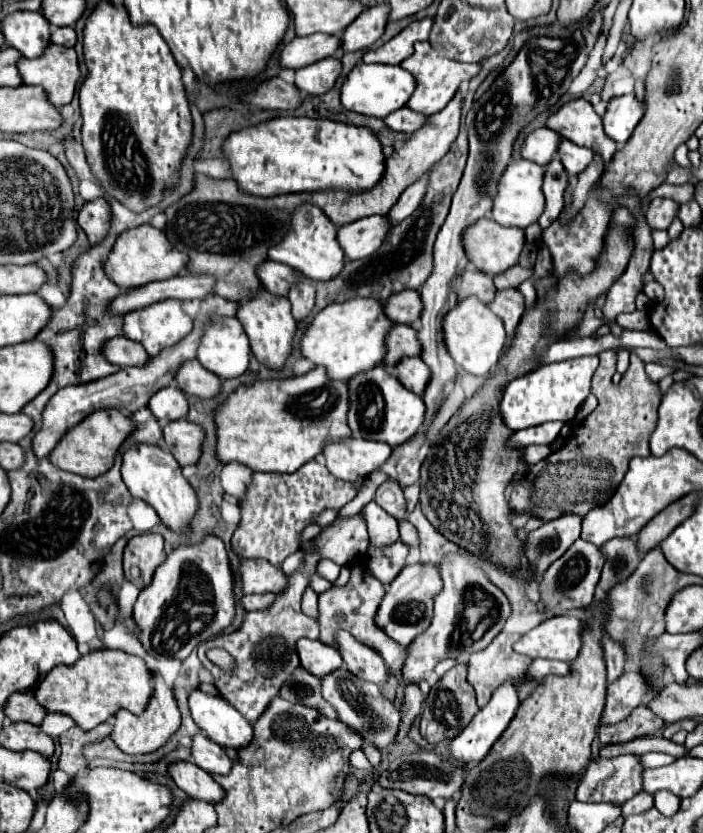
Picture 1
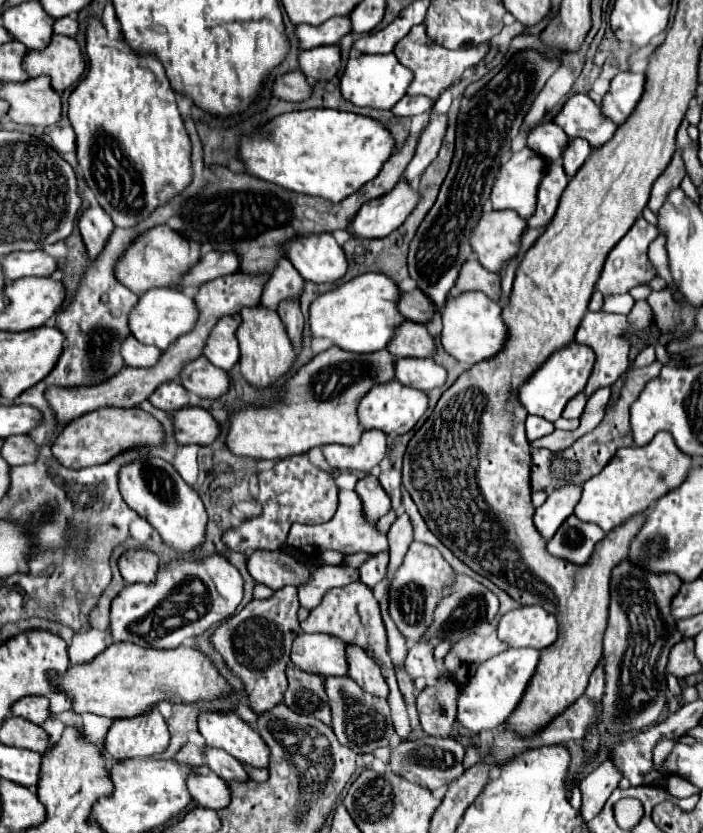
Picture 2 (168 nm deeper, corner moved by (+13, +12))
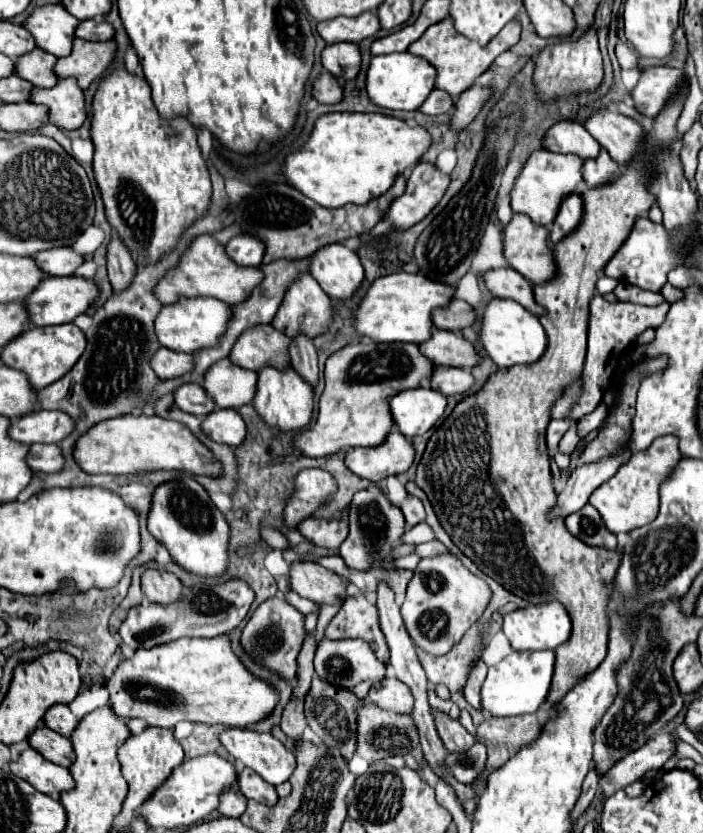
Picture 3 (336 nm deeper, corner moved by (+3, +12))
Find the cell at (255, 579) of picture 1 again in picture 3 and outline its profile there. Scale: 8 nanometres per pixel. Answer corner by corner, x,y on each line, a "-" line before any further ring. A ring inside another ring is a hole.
314,561
290,563
288,579
290,579
290,589
294,593
314,601
316,605
336,603
346,593
342,579

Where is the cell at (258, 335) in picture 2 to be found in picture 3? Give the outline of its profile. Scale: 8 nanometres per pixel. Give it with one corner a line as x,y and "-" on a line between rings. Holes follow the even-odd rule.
288,365
286,369
266,367
258,371
258,385
254,395
254,407
260,413
260,417
280,431
300,431
310,423
312,415
312,387

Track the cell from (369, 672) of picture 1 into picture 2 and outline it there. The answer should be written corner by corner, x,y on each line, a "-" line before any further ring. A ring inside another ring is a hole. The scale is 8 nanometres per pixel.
348,645
348,653
350,653
348,677
352,677
366,693
386,699
388,685
380,673
378,665
374,665
374,659
368,653
362,653
362,649
358,649
358,645

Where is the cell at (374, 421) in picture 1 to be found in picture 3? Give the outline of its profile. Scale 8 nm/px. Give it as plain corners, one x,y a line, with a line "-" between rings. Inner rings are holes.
406,389
388,399
394,425
406,437
426,433
444,413
446,397
434,389

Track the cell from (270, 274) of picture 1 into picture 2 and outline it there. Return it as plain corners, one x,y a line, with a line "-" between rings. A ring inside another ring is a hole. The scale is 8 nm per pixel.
288,259
278,261
278,267
272,271
264,293
262,293
262,305
266,309
276,311
282,301
298,301
304,291
304,279
294,269
294,265

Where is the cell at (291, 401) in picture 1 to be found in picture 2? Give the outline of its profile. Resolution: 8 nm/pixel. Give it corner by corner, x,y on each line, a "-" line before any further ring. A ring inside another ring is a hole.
332,347
316,355
286,381
286,397
274,407
250,407
230,415
228,447
234,455
278,461
302,455
312,447
330,443
356,445
362,437
358,423
358,403
368,389
394,379
396,357
388,349
374,353
352,353

